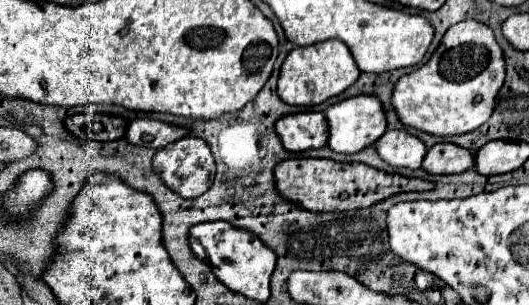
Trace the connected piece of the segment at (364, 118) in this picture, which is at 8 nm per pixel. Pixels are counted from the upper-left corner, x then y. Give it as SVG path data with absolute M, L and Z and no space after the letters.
M355 95L337 105L331 105L325 111L329 119L329 147L337 153L357 153L373 145L387 131L385 107L375 95Z

